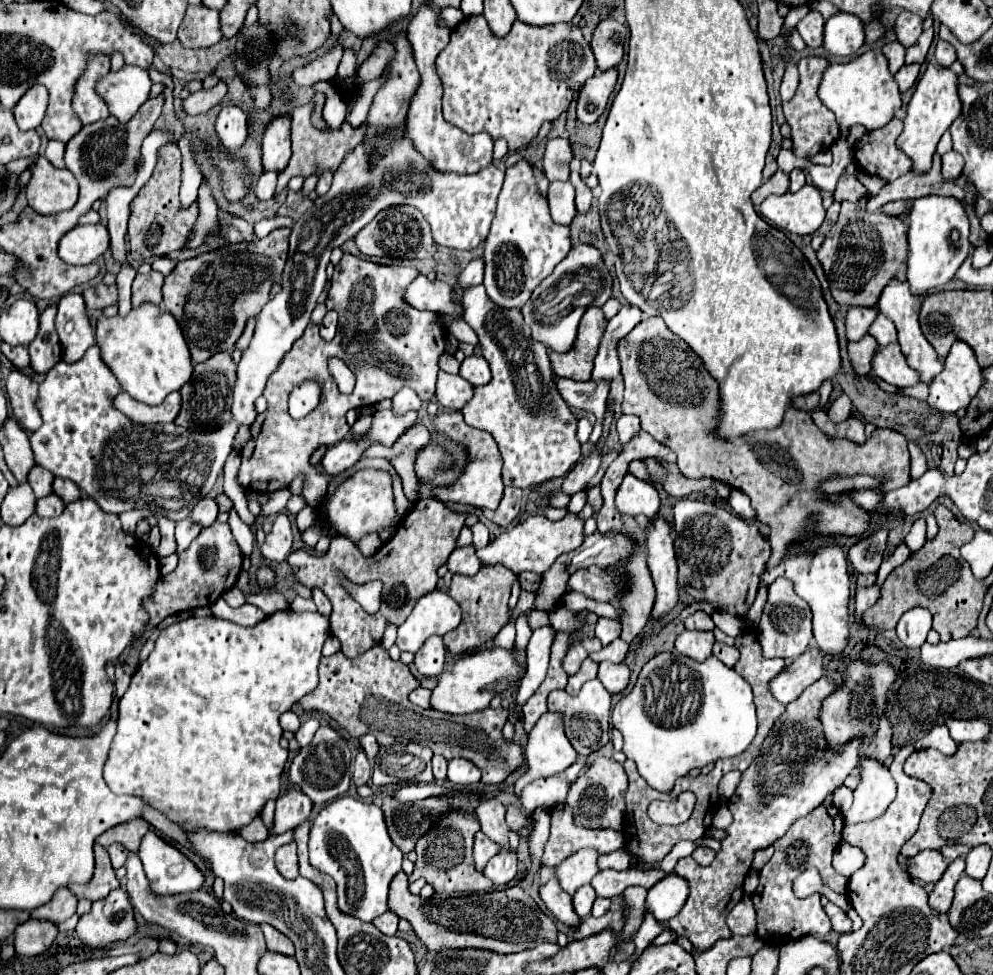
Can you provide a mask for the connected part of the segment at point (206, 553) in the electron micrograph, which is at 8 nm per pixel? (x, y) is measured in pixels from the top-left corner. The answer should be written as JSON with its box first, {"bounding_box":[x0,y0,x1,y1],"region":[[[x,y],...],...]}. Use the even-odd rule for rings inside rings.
{"bounding_box":[143,521,243,629],"region":[[[215,521],[211,527],[203,529],[193,539],[189,549],[179,555],[177,569],[167,575],[161,575],[153,595],[143,601],[143,607],[149,615],[149,623],[145,625],[145,629],[157,627],[165,617],[175,615],[179,611],[193,611],[197,607],[213,605],[231,587],[231,583],[235,585],[241,565],[243,565],[243,553],[239,551],[239,545],[235,543],[231,535],[229,523]],[[231,575],[233,575],[233,581],[231,581]]]}

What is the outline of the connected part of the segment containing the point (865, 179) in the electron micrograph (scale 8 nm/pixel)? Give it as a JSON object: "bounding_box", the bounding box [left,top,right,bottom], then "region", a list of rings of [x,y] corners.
{"bounding_box":[857,171,887,195],"region":[[[860,171],[857,175],[857,178],[865,187],[867,187],[868,191],[872,195],[877,195],[880,189],[887,183],[884,179],[880,179],[881,177],[877,177],[876,175],[869,175],[869,173],[865,171]]]}

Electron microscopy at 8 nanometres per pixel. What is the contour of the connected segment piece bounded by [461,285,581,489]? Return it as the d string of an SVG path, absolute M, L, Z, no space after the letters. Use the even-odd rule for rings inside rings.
M483 285L467 287L463 291L463 319L471 325L471 329L479 337L479 345L483 349L483 357L491 367L493 379L483 385L475 387L473 399L461 409L465 423L477 429L489 431L503 455L503 483L519 489L529 489L535 483L543 483L561 475L567 475L571 467L581 459L581 443L577 441L577 419L569 411L569 405L561 399L553 383L553 369L549 363L547 349L541 343L531 345L531 329L523 321L523 315L507 315L501 307L497 307L485 293Z

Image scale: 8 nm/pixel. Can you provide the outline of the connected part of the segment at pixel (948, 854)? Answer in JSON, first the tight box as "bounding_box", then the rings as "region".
{"bounding_box":[941,845,969,861],"region":[[[947,845],[947,847],[943,847],[941,849],[941,853],[943,853],[943,857],[945,857],[945,861],[955,861],[957,857],[965,857],[967,853],[969,853],[969,847],[967,845]]]}

